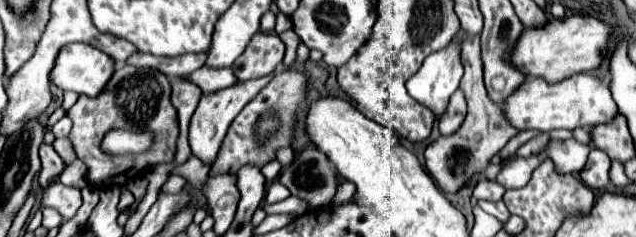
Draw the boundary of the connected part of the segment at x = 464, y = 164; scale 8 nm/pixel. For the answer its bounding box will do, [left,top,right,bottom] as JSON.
[424,35,518,193]

